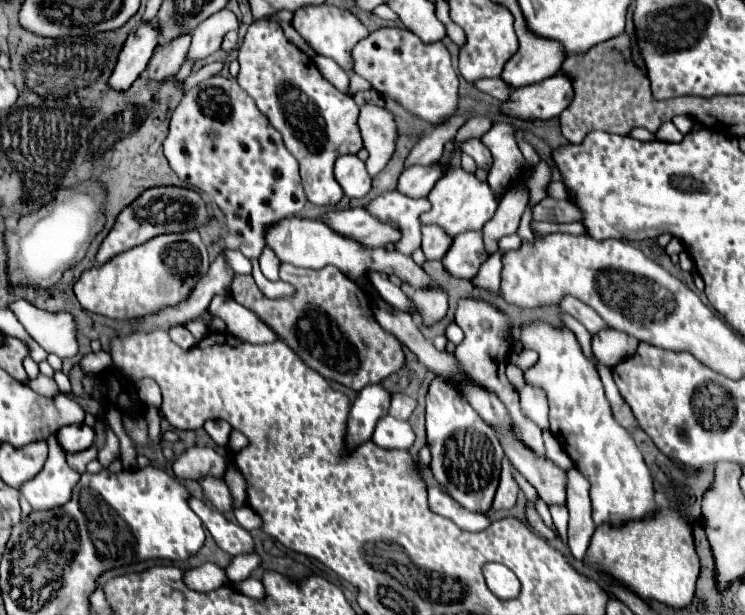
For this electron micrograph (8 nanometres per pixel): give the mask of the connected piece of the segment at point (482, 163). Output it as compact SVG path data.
M469 138L469 140L461 146L461 150L463 150L465 154L469 154L469 156L475 160L477 168L491 170L491 166L493 166L493 156L491 156L489 148L487 148L481 140L477 140L477 138Z

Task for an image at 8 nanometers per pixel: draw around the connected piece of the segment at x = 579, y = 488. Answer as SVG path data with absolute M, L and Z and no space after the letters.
M577 468L567 472L566 507L569 513L568 547L571 554L581 560L589 540L595 532L595 524L591 520L590 484L581 476Z

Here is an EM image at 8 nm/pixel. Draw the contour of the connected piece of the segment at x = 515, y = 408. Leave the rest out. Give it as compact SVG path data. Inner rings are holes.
M461 300L457 314L455 314L455 322L465 332L465 340L455 350L459 364L463 364L463 372L467 372L471 376L471 380L475 380L475 384L483 384L483 388L491 388L491 392L495 392L495 396L499 396L499 400L503 400L503 404L507 404L507 410L511 412L511 420L515 420L515 434L519 436L519 440L523 440L523 444L527 444L527 448L531 448L531 452L539 452L539 456L545 456L541 430L521 414L517 390L509 384L509 380L505 376L505 364L507 364L507 354L509 354L505 336L511 332L507 318L487 302Z

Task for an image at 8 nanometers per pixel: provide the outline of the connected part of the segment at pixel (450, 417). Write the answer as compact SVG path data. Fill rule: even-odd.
M433 378L425 402L425 428L427 446L431 450L431 474L443 488L447 488L449 496L453 496L467 510L487 512L499 484L499 470L503 460L503 446L499 444L499 436L495 436L495 432L491 432L491 428L487 428L483 420L479 420L479 414L471 408L471 404L463 402L463 396L455 392L455 384L443 384L443 380Z

